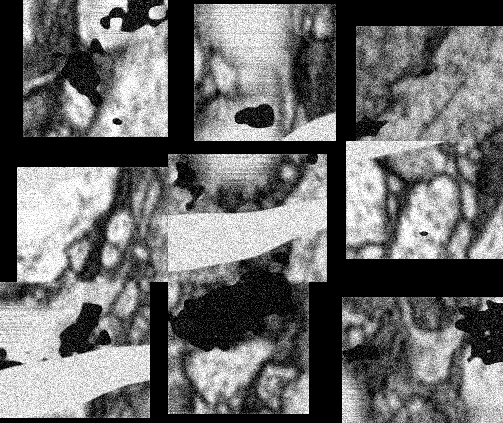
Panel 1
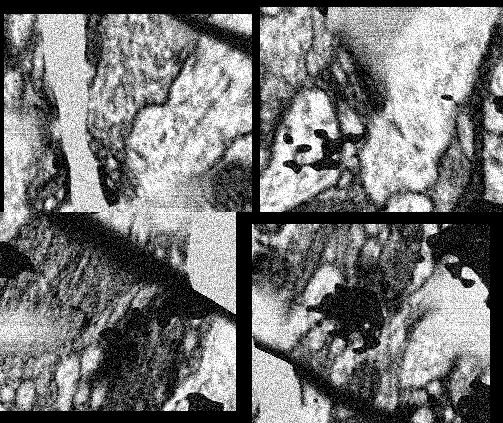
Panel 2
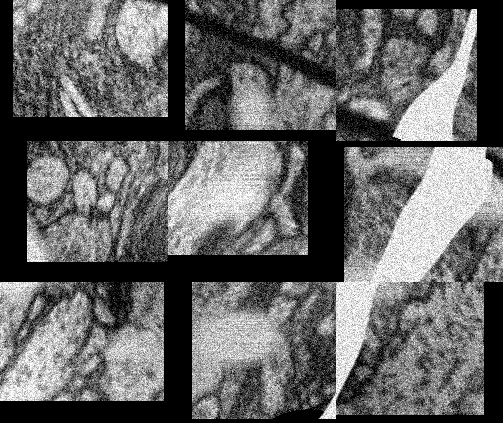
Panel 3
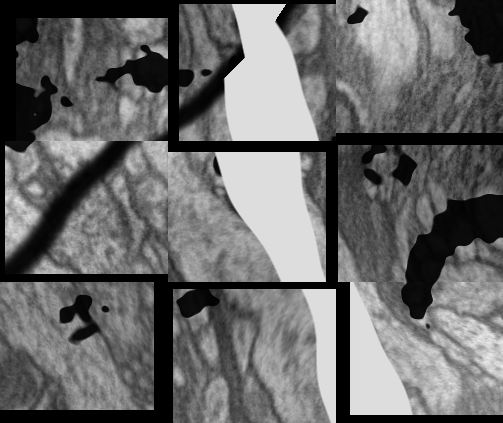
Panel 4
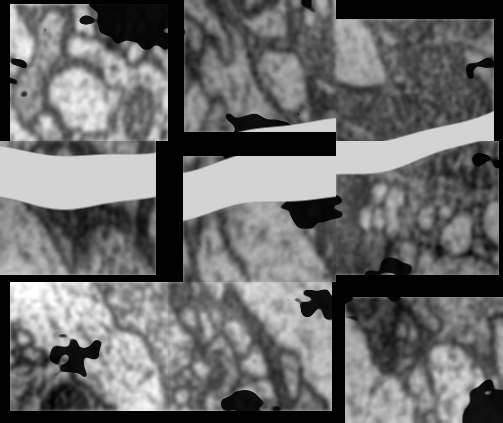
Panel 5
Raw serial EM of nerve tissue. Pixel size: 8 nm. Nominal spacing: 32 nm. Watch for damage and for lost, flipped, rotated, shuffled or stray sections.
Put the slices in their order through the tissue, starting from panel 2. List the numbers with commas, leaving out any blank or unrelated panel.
2, 5, 3, 4, 1

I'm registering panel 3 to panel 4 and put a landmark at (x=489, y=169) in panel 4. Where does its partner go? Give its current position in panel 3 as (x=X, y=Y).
(x=53, y=145)

